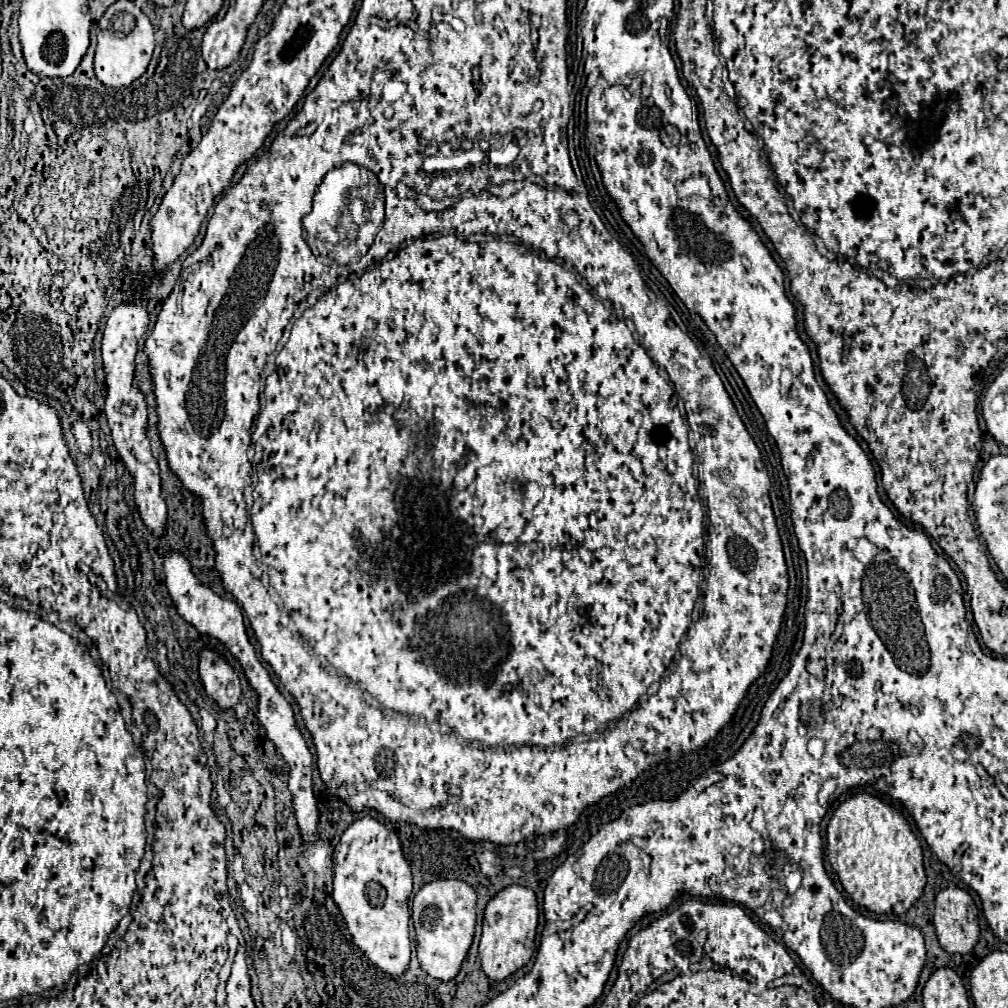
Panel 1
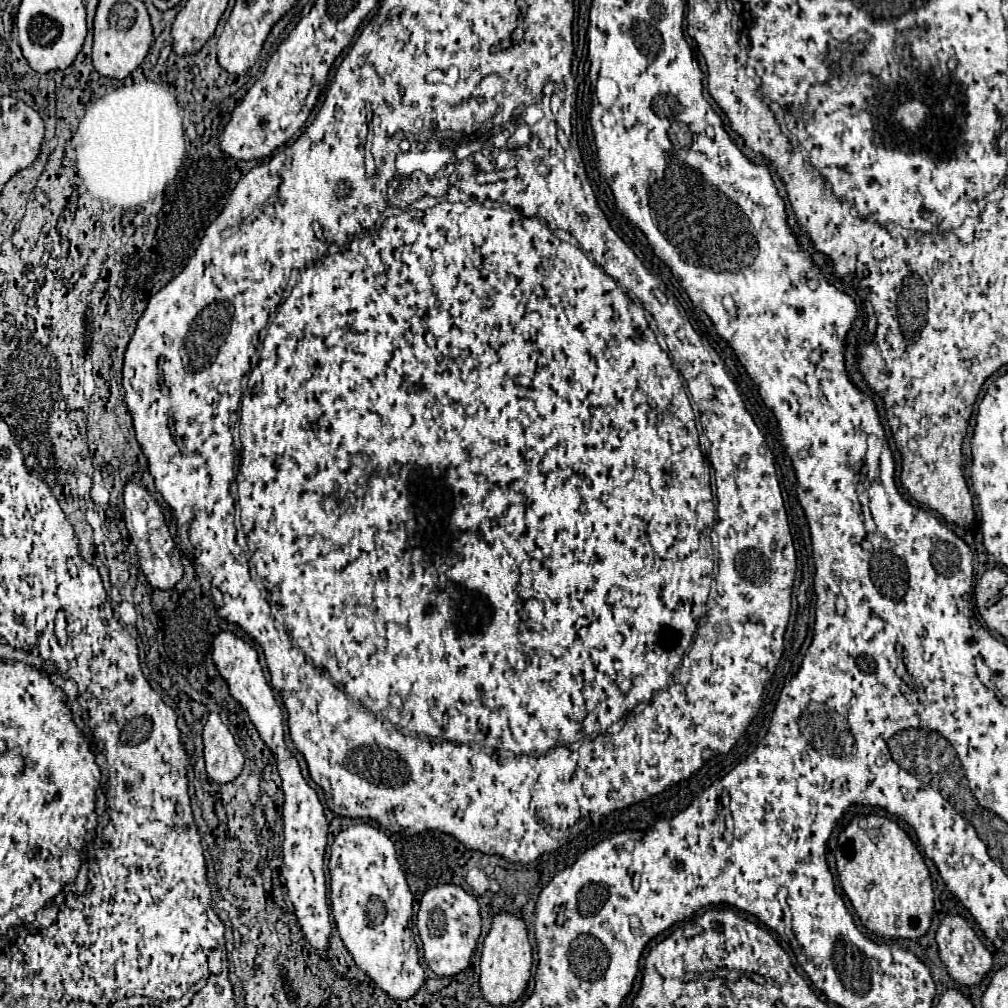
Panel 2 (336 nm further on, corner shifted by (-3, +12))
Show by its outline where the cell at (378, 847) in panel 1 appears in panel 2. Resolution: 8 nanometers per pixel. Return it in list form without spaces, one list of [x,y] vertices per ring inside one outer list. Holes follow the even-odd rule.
[[[367,823],[343,829],[331,845],[329,879],[335,925],[357,967],[363,969],[389,997],[413,997],[425,977],[423,967],[419,965],[413,933],[405,933],[409,931],[413,913],[413,895],[397,861],[393,841],[385,831]]]

